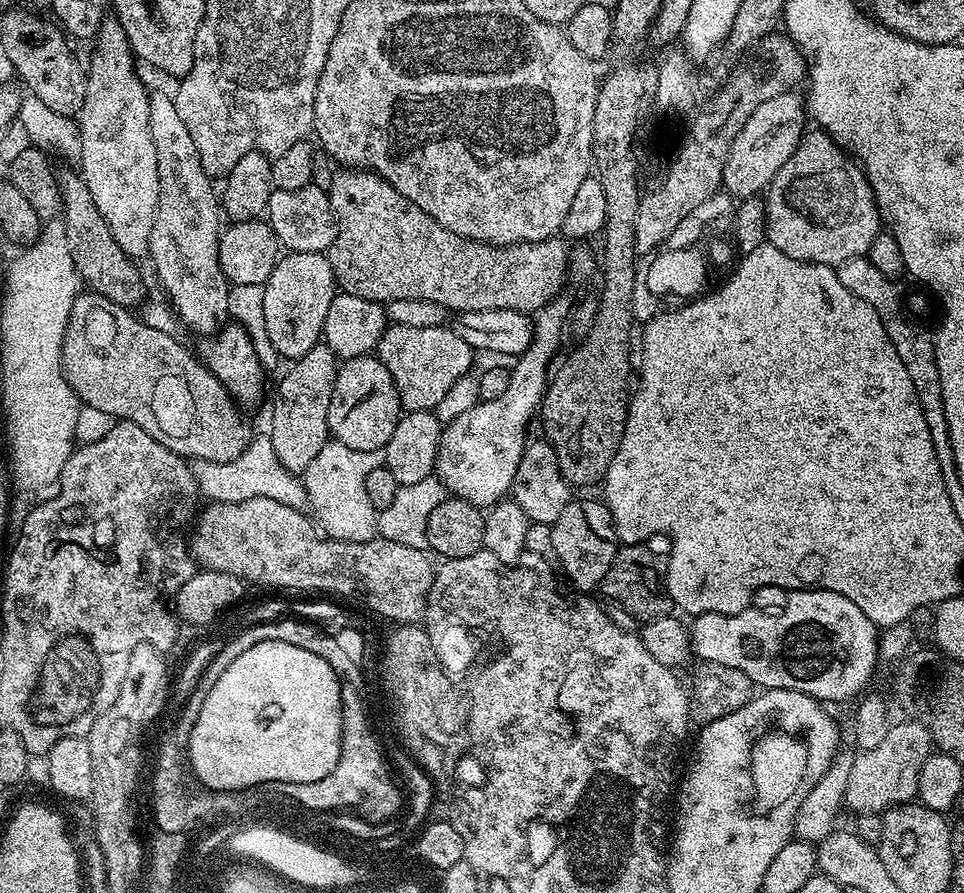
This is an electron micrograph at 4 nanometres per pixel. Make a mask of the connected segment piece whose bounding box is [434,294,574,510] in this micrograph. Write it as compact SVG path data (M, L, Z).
M564 294L557 296L552 303L535 313L532 341L517 359L506 392L493 400L480 400L472 409L443 425L434 476L455 499L487 510L511 493L514 474L529 439L528 423L534 420L544 399L553 367L552 359L564 340L564 328L566 332L570 324L574 304L566 297Z

